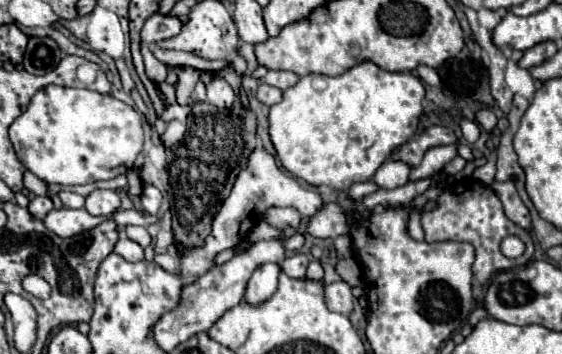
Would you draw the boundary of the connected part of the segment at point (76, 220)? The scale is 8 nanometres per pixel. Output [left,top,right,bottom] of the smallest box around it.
[45,208,105,238]

